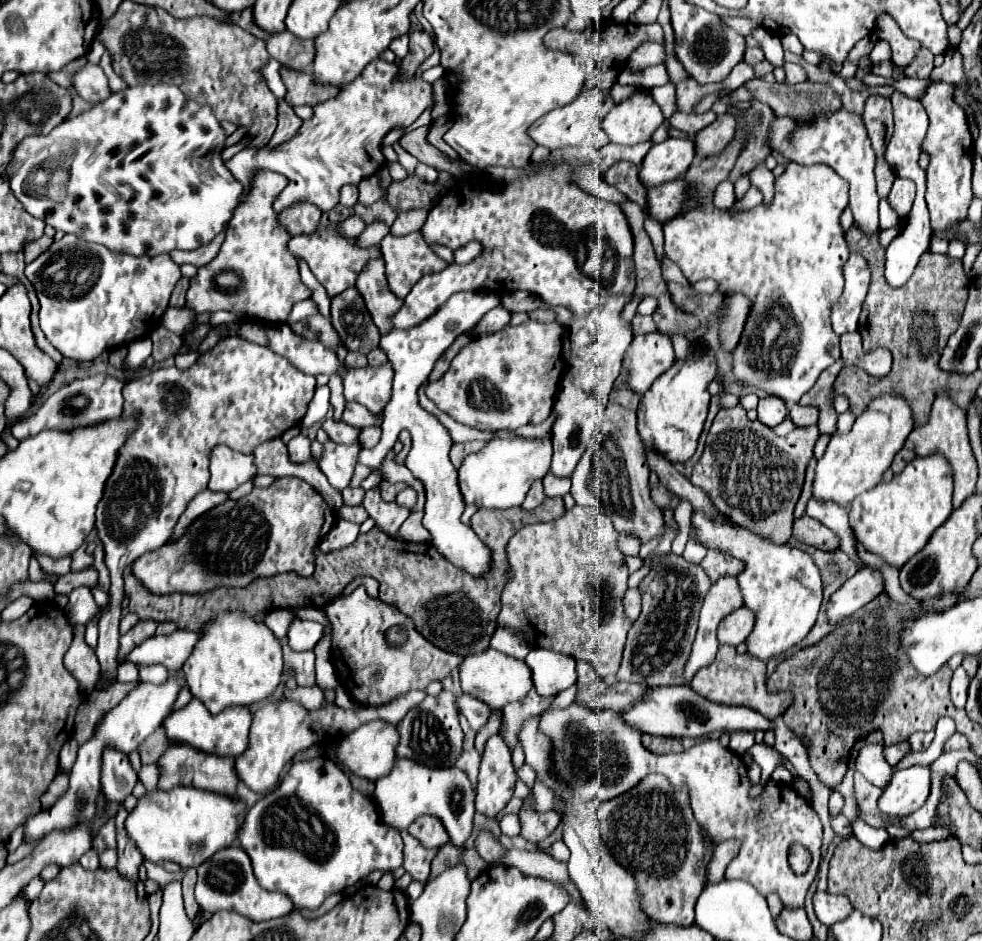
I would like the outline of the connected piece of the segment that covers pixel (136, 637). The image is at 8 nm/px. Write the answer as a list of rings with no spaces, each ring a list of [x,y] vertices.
[[[138,621],[126,635],[122,635],[122,639],[120,639],[120,661],[124,661],[124,653],[128,653],[128,649],[132,649],[132,645],[138,645],[148,635],[152,637],[156,633],[156,627],[158,627],[156,621]]]

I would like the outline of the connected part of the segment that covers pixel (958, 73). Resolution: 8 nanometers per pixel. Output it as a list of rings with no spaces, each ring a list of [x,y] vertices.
[[[956,49],[946,53],[946,59],[940,67],[934,67],[934,71],[930,73],[930,79],[934,81],[938,75],[938,81],[944,83],[964,83],[964,71],[962,71],[962,59],[960,53]]]

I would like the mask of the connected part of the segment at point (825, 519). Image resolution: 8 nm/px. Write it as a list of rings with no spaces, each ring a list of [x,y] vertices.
[[[810,499],[806,505],[806,515],[810,515],[812,519],[820,519],[826,527],[830,527],[840,539],[840,549],[857,564],[859,569],[866,567],[856,551],[856,537],[848,523],[848,513],[842,507],[838,507],[836,503],[822,503]]]

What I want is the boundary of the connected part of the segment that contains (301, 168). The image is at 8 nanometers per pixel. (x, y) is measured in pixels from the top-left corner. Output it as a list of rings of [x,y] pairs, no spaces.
[[[374,59],[352,83],[340,89],[336,99],[316,105],[314,117],[304,121],[300,133],[288,141],[288,145],[282,145],[280,149],[250,147],[226,161],[226,169],[244,187],[240,201],[246,201],[252,189],[252,179],[258,171],[274,171],[288,179],[286,189],[272,203],[276,213],[296,201],[314,203],[322,211],[336,207],[340,187],[344,183],[358,185],[360,179],[374,175],[384,165],[384,157],[380,153],[384,135],[396,127],[408,127],[426,107],[432,107],[430,83],[420,77],[396,81],[396,73],[396,63]]]

